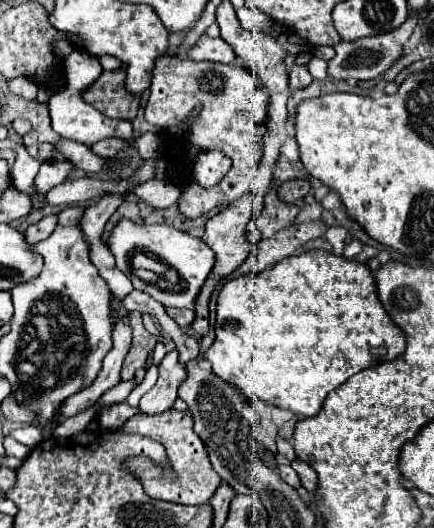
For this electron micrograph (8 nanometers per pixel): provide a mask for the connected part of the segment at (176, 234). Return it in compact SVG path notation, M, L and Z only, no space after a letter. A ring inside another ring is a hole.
M120 219L114 229L110 231L110 237L108 237L108 249L112 251L114 259L116 259L116 267L126 275L130 277L134 289L142 289L146 293L150 293L156 301L162 301L164 305L168 307L194 307L194 301L202 289L202 283L206 281L212 265L214 265L214 253L212 249L198 237L192 237L190 233L182 231L182 229L176 229L176 227L170 227L170 225L144 225L144 223L134 223L130 219ZM136 247L142 247L144 251L148 253L154 253L158 259L162 259L166 265L170 265L172 269L178 271L180 279L184 281L184 289L178 291L178 293L172 293L172 291L162 291L160 287L152 285L152 283L144 283L140 281L134 273L132 273L132 267L130 267L130 253L136 249Z

